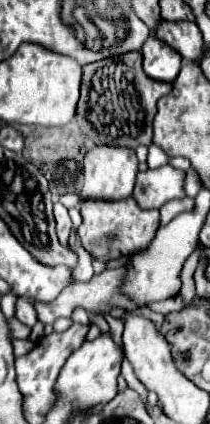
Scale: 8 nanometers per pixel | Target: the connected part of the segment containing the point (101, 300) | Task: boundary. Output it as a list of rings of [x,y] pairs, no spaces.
[[[105,270],[99,276],[93,276],[89,282],[75,282],[67,290],[59,294],[59,298],[51,304],[35,304],[37,318],[43,324],[55,324],[61,316],[71,316],[73,308],[81,306],[89,312],[109,312],[113,306],[121,306],[127,312],[137,308],[133,302],[129,302],[125,296],[119,296],[117,286],[121,282],[123,270]]]

